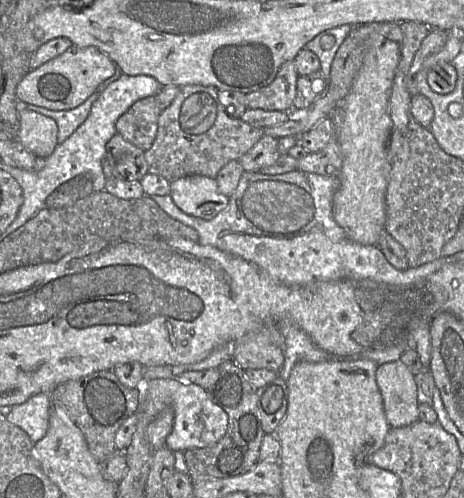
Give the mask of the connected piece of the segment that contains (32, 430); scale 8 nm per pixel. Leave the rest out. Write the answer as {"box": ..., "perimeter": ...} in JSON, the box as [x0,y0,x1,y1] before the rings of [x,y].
{"box":[7,393,50,443],"perimeter":[[[38,393],[22,404],[11,406],[7,421],[22,429],[33,443],[41,440],[48,430],[50,415],[49,393]]]}

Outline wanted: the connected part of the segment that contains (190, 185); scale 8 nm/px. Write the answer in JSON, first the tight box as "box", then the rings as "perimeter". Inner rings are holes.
{"box":[170,175,229,219],"perimeter":[[[189,175],[170,183],[170,196],[186,214],[213,219],[228,206],[229,197],[222,194],[215,178]]]}

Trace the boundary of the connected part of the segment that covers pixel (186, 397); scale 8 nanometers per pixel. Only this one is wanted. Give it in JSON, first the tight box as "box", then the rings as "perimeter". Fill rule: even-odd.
{"box":[138,378,227,452],"perimeter":[[[172,378],[144,382],[140,389],[140,409],[138,410],[150,416],[156,416],[167,407],[171,407],[174,411],[174,423],[171,433],[166,438],[165,446],[173,452],[214,445],[226,433],[227,413],[209,397],[207,390],[199,385]]]}

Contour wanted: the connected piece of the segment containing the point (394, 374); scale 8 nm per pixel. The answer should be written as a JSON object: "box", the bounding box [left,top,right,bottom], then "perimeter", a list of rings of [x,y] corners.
{"box":[376,358,419,428],"perimeter":[[[400,358],[380,364],[376,370],[376,382],[391,428],[407,426],[419,420],[414,376]]]}

